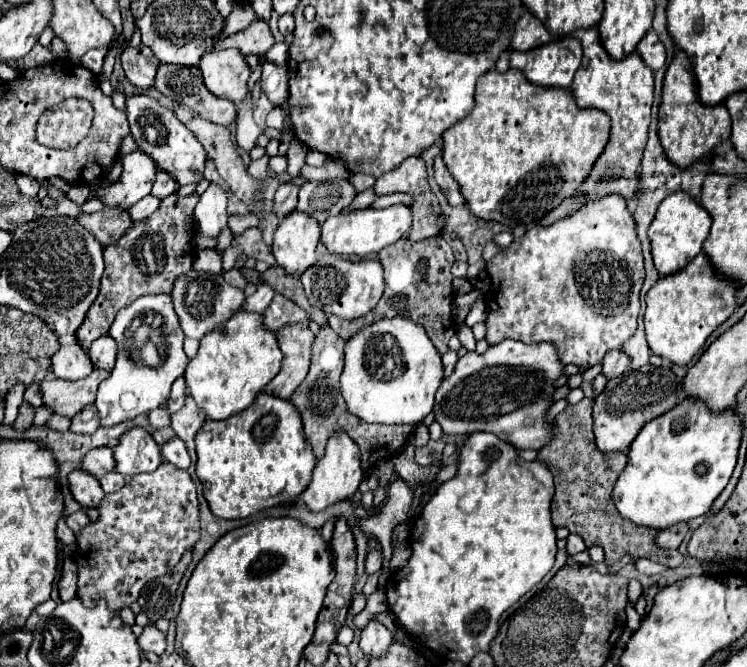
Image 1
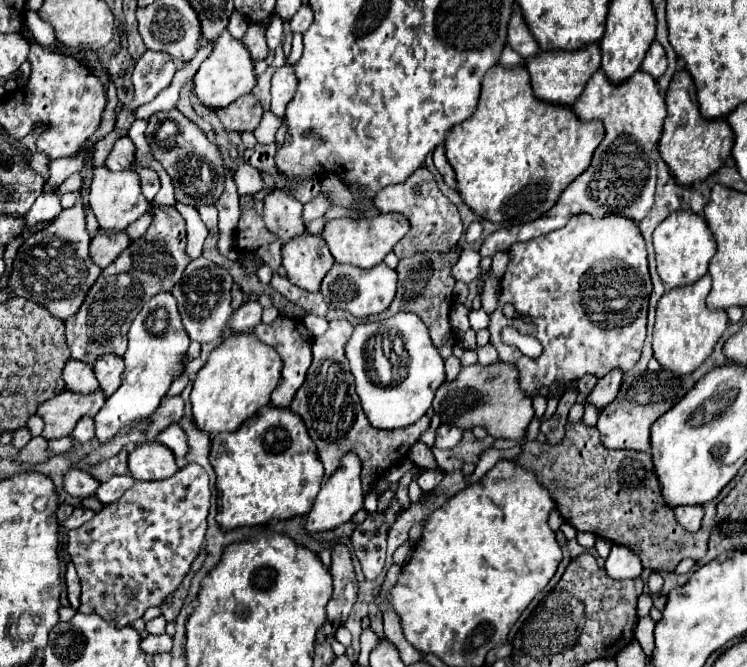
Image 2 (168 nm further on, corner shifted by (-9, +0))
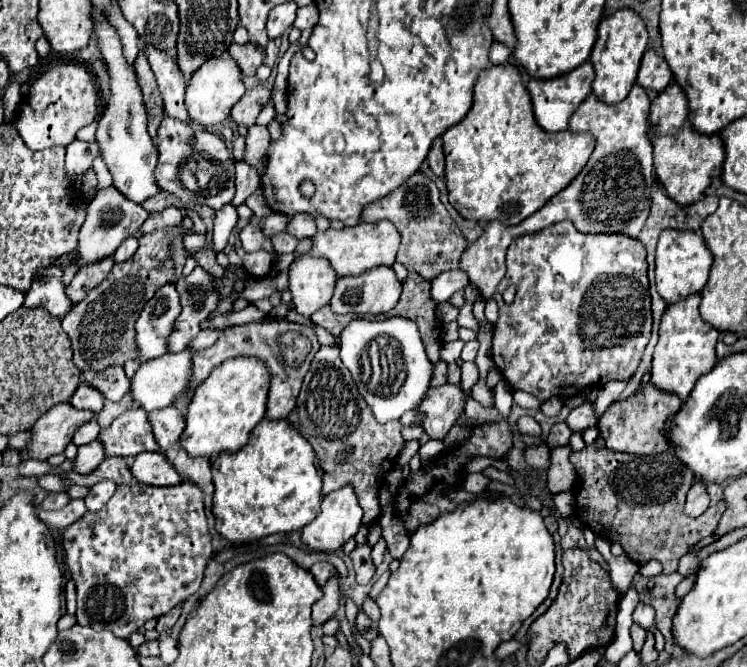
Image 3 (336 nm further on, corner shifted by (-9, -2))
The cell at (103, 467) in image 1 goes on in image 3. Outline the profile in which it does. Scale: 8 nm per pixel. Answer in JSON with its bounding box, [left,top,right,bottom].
[64,456,132,488]

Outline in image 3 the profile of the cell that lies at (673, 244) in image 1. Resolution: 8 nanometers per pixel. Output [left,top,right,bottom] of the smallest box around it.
[656,230,712,304]

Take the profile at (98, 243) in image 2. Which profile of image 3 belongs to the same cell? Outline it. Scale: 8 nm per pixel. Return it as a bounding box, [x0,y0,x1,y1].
[68,256,114,304]

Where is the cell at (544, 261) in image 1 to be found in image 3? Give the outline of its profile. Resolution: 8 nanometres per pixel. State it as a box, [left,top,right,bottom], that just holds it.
[492,220,652,402]

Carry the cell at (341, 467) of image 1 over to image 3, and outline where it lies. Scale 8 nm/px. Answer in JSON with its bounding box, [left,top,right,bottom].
[302,484,362,550]

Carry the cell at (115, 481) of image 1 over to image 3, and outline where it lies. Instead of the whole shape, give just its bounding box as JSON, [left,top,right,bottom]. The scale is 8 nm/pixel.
[84,480,118,512]

